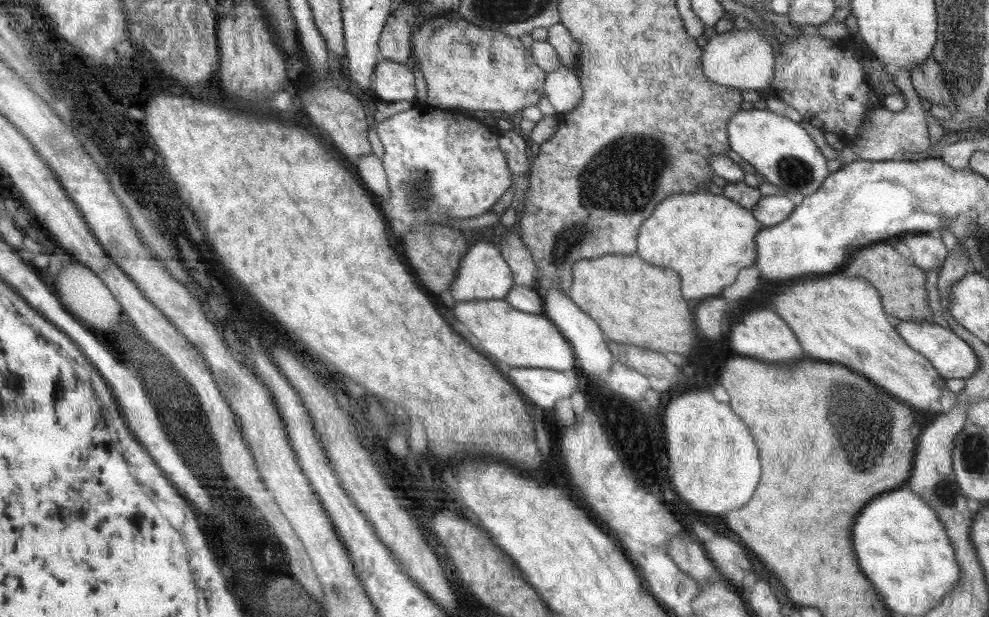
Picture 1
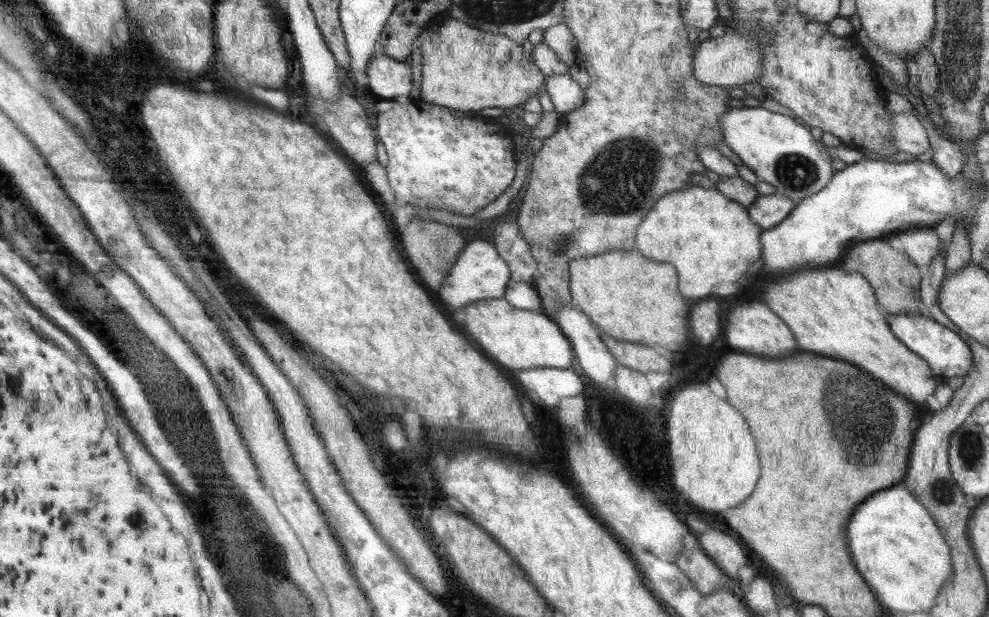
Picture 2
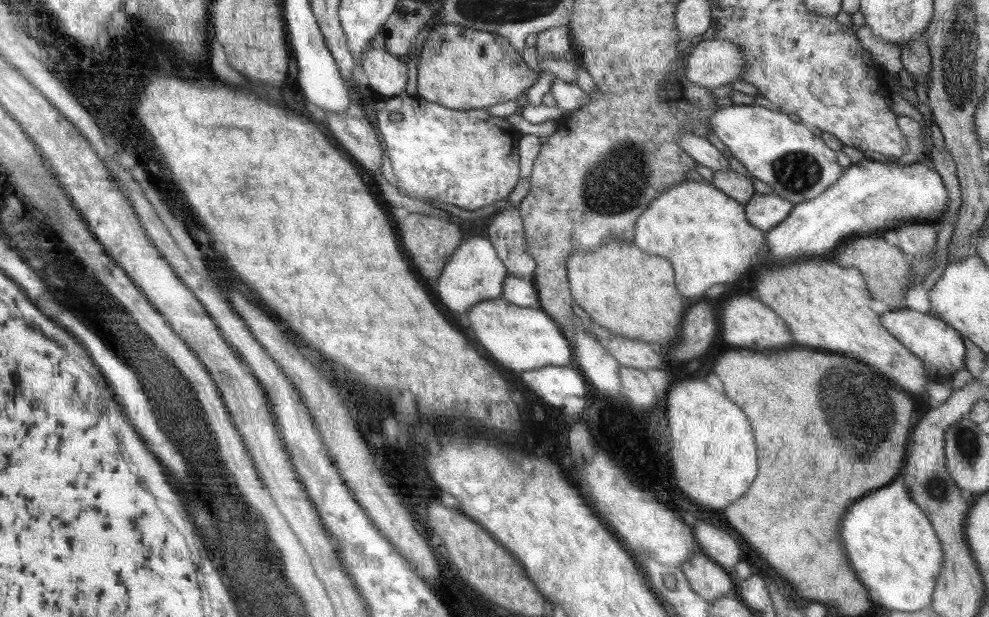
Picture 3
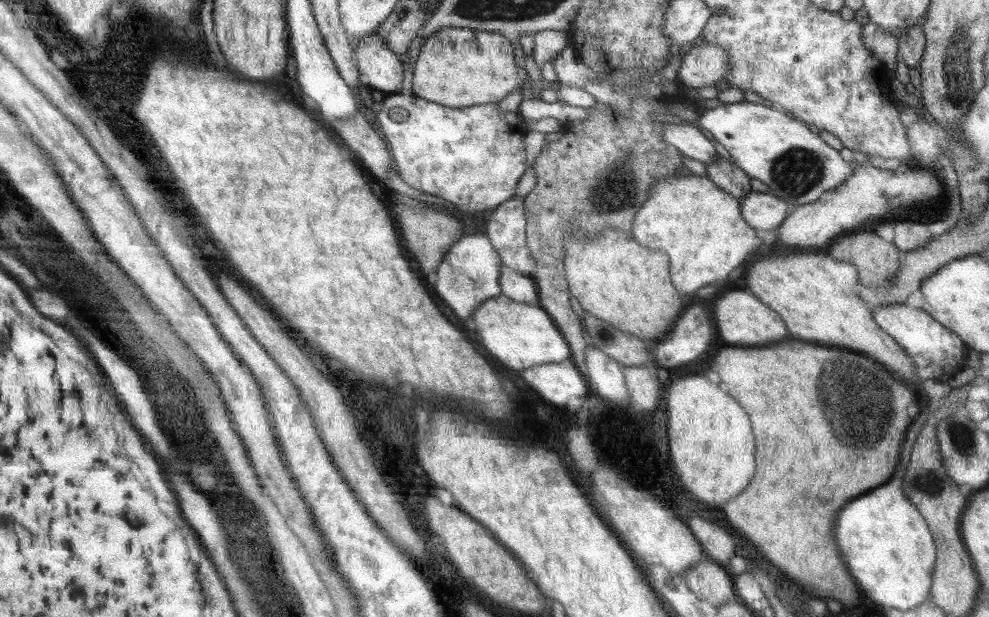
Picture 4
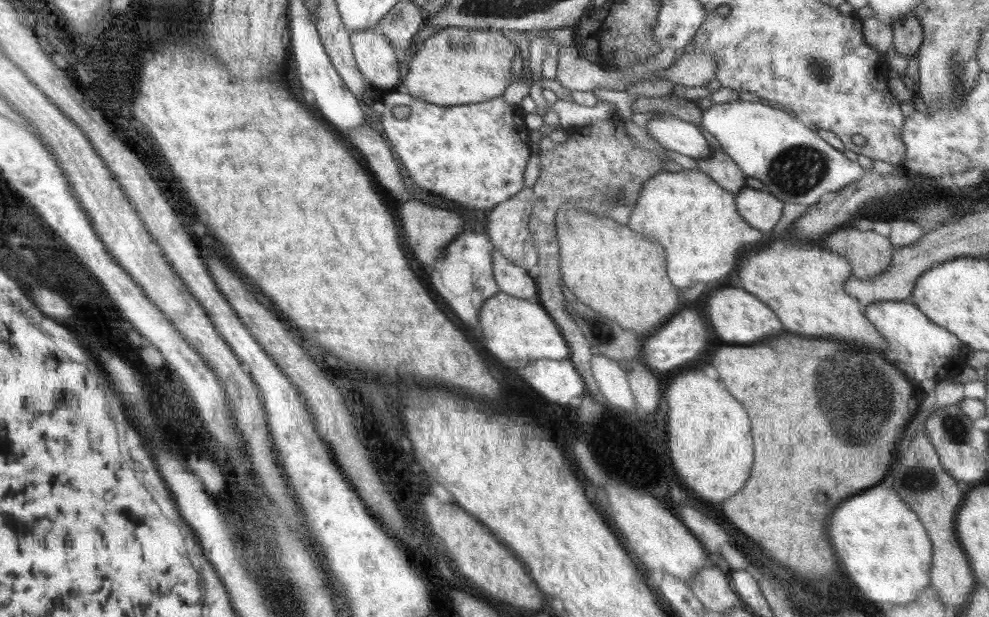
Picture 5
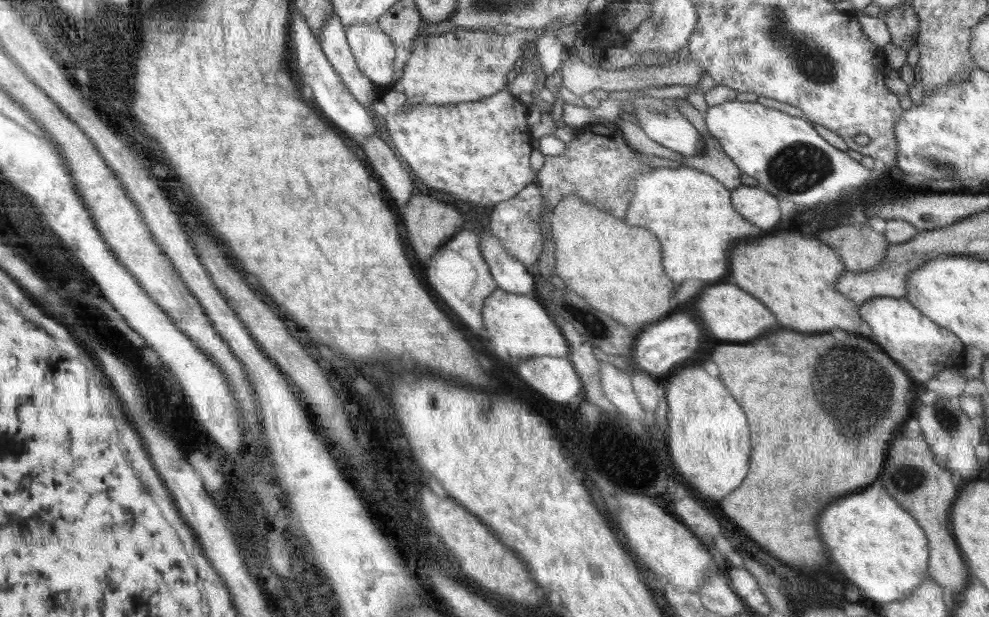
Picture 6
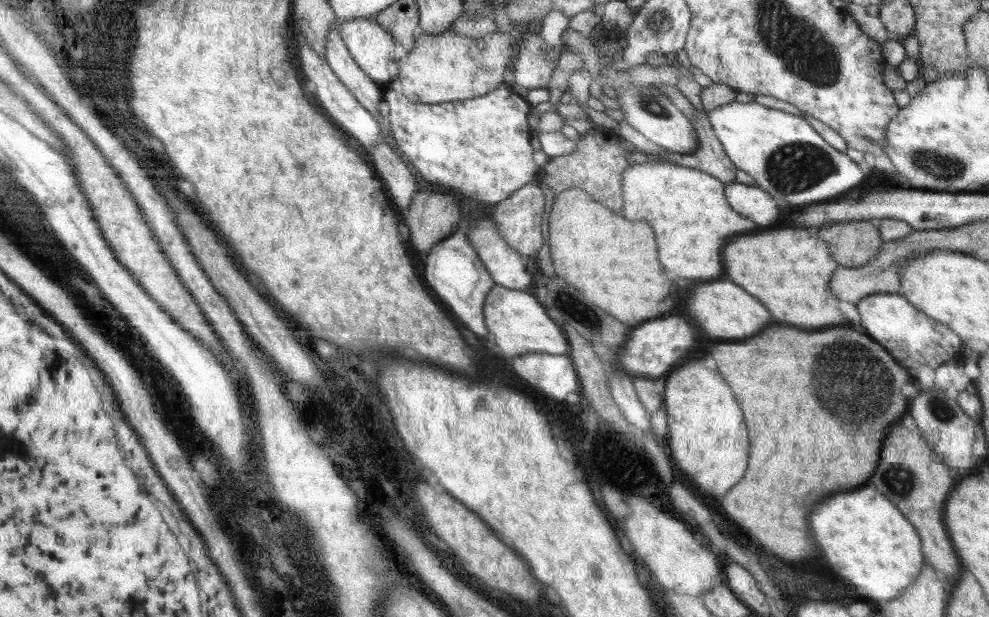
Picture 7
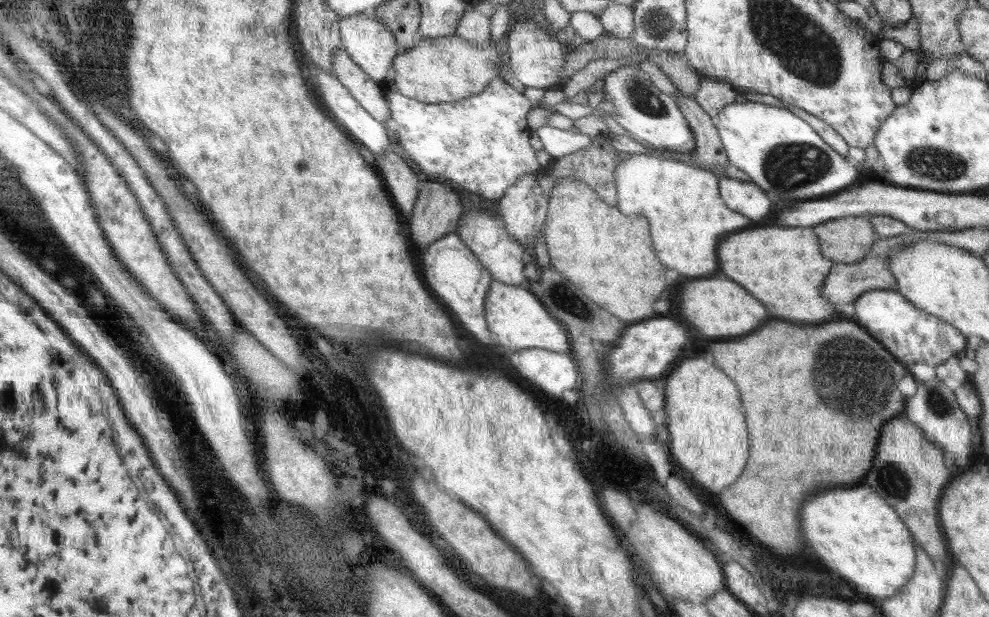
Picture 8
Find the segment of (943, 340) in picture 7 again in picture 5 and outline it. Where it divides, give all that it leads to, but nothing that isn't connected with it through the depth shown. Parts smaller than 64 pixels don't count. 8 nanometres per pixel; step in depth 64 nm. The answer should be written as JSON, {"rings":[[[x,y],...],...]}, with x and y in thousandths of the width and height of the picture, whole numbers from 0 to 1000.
{"rings":[[[894,486],[878,493],[876,511],[886,533],[896,546],[906,593],[917,613],[929,624],[948,619],[959,609],[965,613],[977,592],[978,566],[974,554],[963,538],[946,525],[931,501],[918,488]]]}

